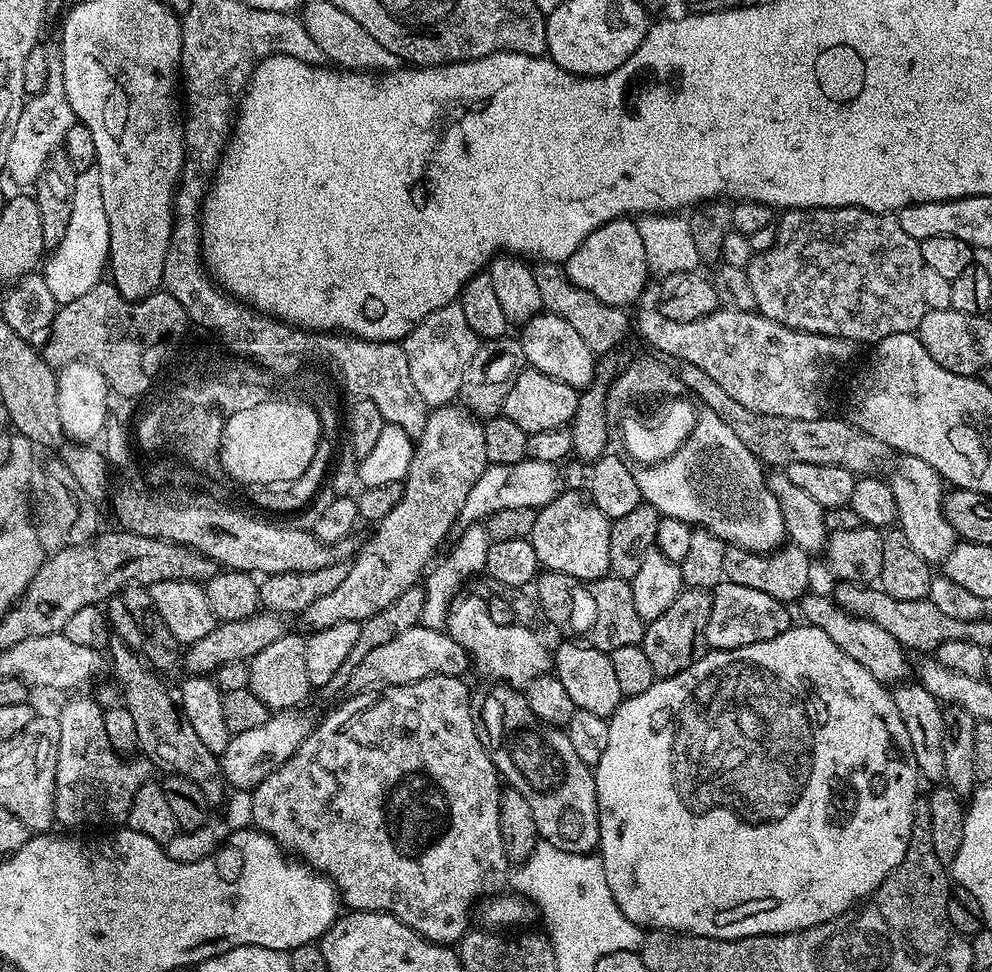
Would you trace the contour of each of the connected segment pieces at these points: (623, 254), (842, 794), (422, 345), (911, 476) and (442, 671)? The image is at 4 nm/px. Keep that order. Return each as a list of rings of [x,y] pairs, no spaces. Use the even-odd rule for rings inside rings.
[[[628,218],[611,220],[602,226],[598,226],[598,230],[591,232],[578,246],[578,250],[574,250],[570,254],[570,258],[563,261],[562,272],[568,283],[586,290],[598,302],[623,309],[627,309],[628,304],[634,303],[643,294],[644,283],[650,280],[646,250],[642,246],[642,238],[638,234],[635,223]]]
[[[800,622],[800,625],[789,626],[782,634],[778,634],[779,640],[796,640],[796,658],[794,658],[794,688],[792,680],[784,680],[782,672],[782,660],[772,660],[768,648],[756,648],[742,646],[729,652],[719,650],[705,651],[705,656],[693,659],[686,670],[682,670],[673,676],[665,676],[657,679],[650,686],[650,690],[642,690],[642,694],[629,696],[621,699],[616,711],[612,713],[608,720],[608,737],[606,746],[600,755],[600,761],[594,766],[596,777],[596,804],[600,807],[600,842],[598,845],[598,855],[604,873],[606,874],[606,886],[610,888],[610,894],[618,910],[627,920],[640,925],[644,930],[667,930],[670,932],[683,932],[690,936],[705,936],[715,940],[737,940],[747,936],[773,936],[779,932],[797,932],[810,926],[818,926],[835,916],[845,915],[853,906],[859,905],[861,901],[872,895],[880,883],[882,883],[902,862],[902,858],[908,849],[908,839],[912,837],[912,826],[914,817],[912,811],[916,808],[916,780],[918,773],[916,770],[916,759],[912,756],[910,738],[906,734],[906,726],[898,714],[898,706],[894,706],[892,693],[880,681],[873,678],[870,670],[860,668],[858,662],[849,660],[843,652],[836,651],[835,646],[829,641],[829,633],[818,629],[807,622]]]
[[[453,302],[434,310],[412,325],[402,341],[408,363],[408,382],[413,392],[429,409],[449,403],[457,393],[460,376],[474,356],[478,338],[466,322],[459,303]],[[452,395],[452,396],[451,396]]]
[[[908,458],[903,463],[890,479],[894,516],[900,519],[899,531],[903,532],[910,546],[914,546],[914,550],[918,550],[918,554],[922,554],[922,558],[934,566],[943,562],[946,554],[950,554],[950,550],[958,543],[958,533],[944,516],[942,507],[946,499],[946,484],[936,471],[921,460]]]
[[[417,626],[410,630],[402,630],[398,638],[390,638],[383,646],[374,646],[362,662],[350,673],[348,688],[352,690],[371,690],[377,686],[389,684],[409,684],[431,676],[459,676],[470,668],[470,656],[464,648],[454,642],[447,632],[440,628],[424,628]]]

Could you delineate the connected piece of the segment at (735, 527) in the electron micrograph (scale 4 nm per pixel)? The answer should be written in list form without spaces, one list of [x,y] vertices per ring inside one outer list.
[[[701,411],[696,423],[700,428],[695,425],[672,456],[656,462],[656,472],[647,472],[644,466],[635,469],[638,490],[644,488],[640,493],[641,501],[647,507],[656,509],[660,516],[678,518],[705,533],[711,533],[728,546],[765,554],[778,548],[786,538],[784,519],[776,495],[768,488],[766,470],[761,460],[746,450],[742,438],[738,438],[738,434],[734,434],[734,430],[730,430],[718,414]]]

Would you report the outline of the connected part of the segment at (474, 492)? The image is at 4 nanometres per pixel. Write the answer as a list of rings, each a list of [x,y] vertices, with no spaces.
[[[523,458],[513,464],[488,464],[483,476],[474,482],[468,497],[460,507],[459,519],[464,522],[480,522],[498,510],[514,510],[515,508],[545,508],[555,496],[560,495],[560,472],[557,465],[547,464],[541,460]]]

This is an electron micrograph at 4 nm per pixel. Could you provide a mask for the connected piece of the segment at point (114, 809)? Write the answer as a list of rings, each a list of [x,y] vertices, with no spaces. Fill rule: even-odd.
[[[72,696],[64,705],[61,706],[60,712],[56,716],[58,722],[58,758],[56,759],[56,819],[57,825],[61,824],[61,829],[64,830],[76,830],[72,828],[100,828],[103,824],[112,824],[116,826],[121,823],[127,817],[130,806],[132,805],[132,799],[136,791],[141,788],[143,784],[149,783],[150,777],[148,776],[152,772],[152,768],[144,760],[128,760],[132,758],[125,758],[121,753],[117,752],[112,747],[112,743],[106,738],[106,730],[104,729],[104,708],[101,705],[96,705],[96,700],[92,696]]]

